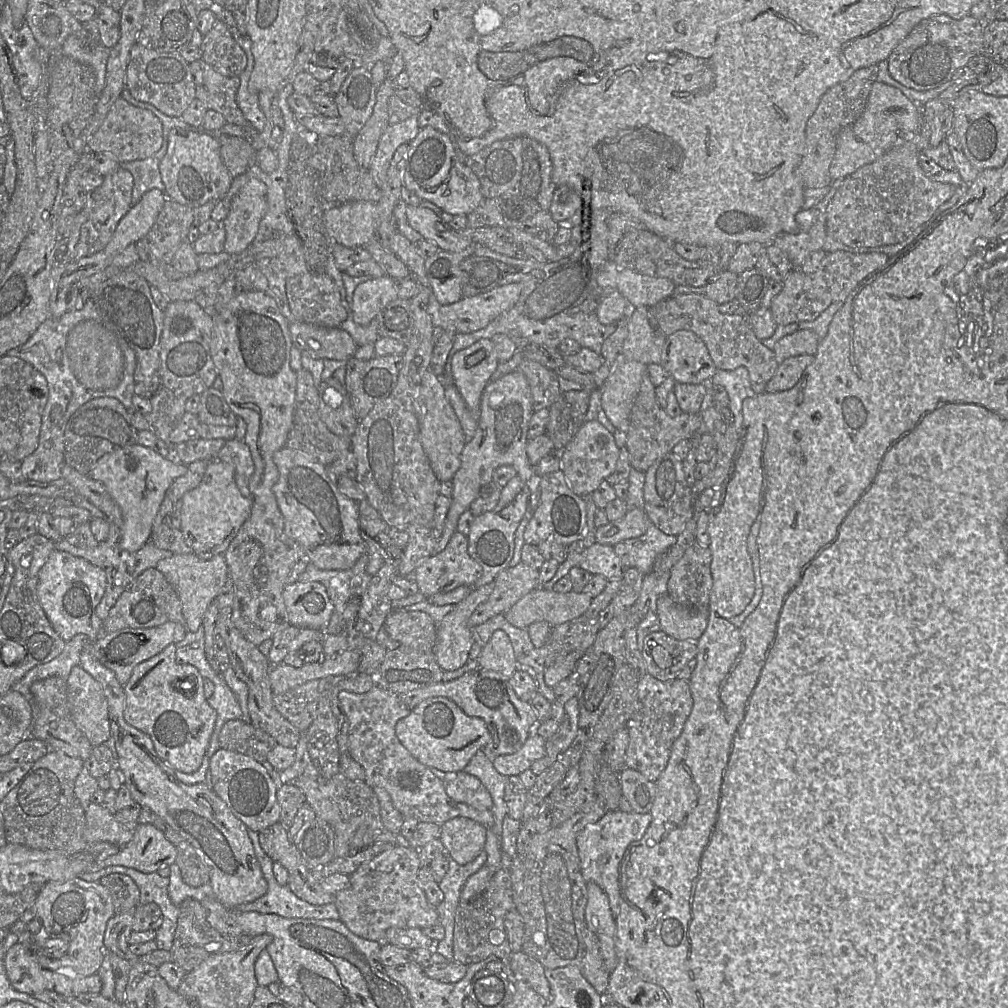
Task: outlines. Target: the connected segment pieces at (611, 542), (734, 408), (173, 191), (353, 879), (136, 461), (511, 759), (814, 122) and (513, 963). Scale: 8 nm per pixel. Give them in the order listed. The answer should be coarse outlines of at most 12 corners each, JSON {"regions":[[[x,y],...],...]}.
{"regions":[[[644,510],[596,528],[595,542],[613,547],[646,532]],[[745,367],[717,369],[710,387],[725,388],[740,437],[742,403],[756,395]],[[173,129],[160,173],[168,199],[196,209],[233,177],[217,139]],[[395,844],[335,894],[352,933],[383,946],[390,928],[438,924],[418,850]],[[139,444],[105,454],[88,475],[120,508],[120,548],[136,552],[175,479]],[[533,732],[517,752],[496,757],[495,770],[518,776],[544,756]],[[878,65],[829,88],[807,121],[804,187],[831,185],[838,134],[862,115]],[[522,951],[506,960],[512,977],[527,983],[546,1003],[549,982],[537,960]]]}

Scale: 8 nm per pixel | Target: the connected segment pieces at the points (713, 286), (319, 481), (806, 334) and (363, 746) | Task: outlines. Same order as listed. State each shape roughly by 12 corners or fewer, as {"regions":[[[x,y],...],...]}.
{"regions":[[[726,269],[705,286],[676,286],[721,305],[735,299],[738,275]],[[300,450],[274,454],[285,534],[319,569],[368,551],[359,502]],[[812,330],[778,340],[773,352],[780,365],[792,356],[815,356],[819,342]],[[375,684],[342,691],[348,753],[404,816],[485,828],[395,734],[412,709]]]}

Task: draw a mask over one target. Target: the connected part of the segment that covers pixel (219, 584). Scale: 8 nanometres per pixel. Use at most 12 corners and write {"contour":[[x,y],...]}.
{"contour":[[173,554],[155,568],[196,632],[229,582],[224,555]]}

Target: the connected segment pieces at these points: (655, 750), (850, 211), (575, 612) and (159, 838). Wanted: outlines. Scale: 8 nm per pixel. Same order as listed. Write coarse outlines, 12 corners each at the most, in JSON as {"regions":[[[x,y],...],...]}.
{"regions":[[[644,674],[625,766],[656,783],[693,706],[689,681]],[[899,142],[845,177],[826,230],[897,244],[969,184]],[[537,587],[505,614],[514,627],[552,627],[582,615],[592,597]],[[138,824],[117,854],[93,861],[86,872],[120,865],[142,873],[175,863],[163,832]]]}

